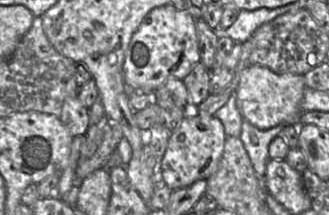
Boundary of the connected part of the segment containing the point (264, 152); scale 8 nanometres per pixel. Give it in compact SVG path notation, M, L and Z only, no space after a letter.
M246 119L241 125L239 138L244 144L258 179L264 177L269 158L269 145L279 135L285 125L277 125L267 130L255 127Z

